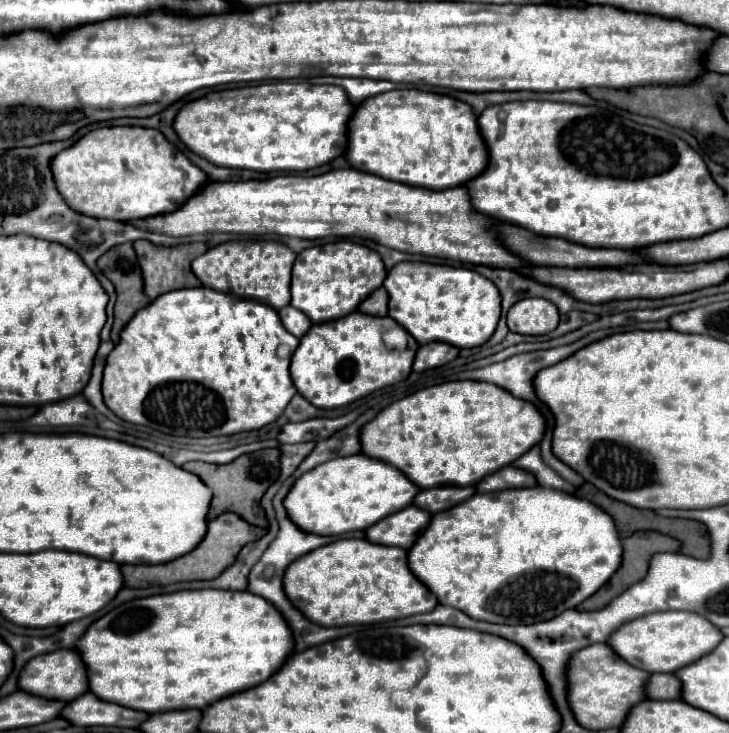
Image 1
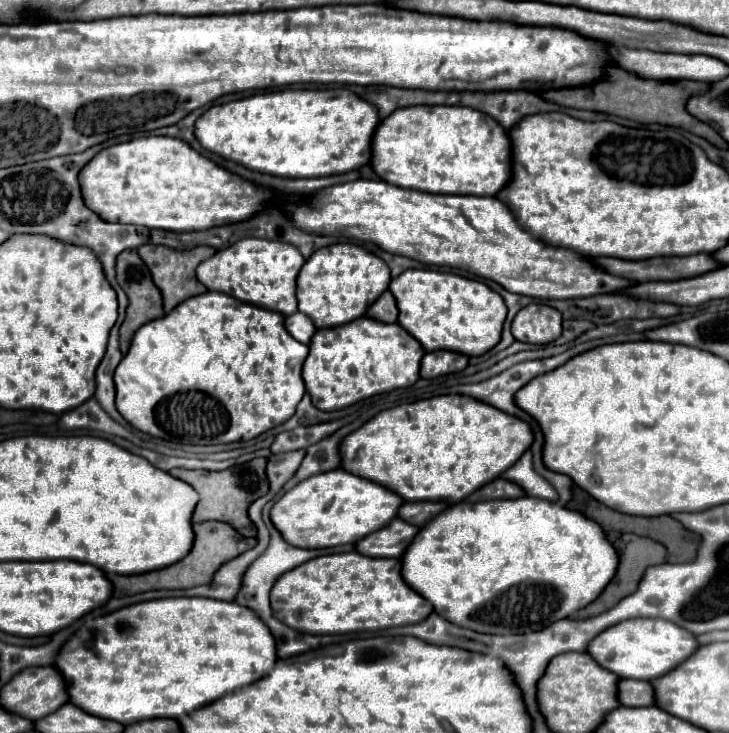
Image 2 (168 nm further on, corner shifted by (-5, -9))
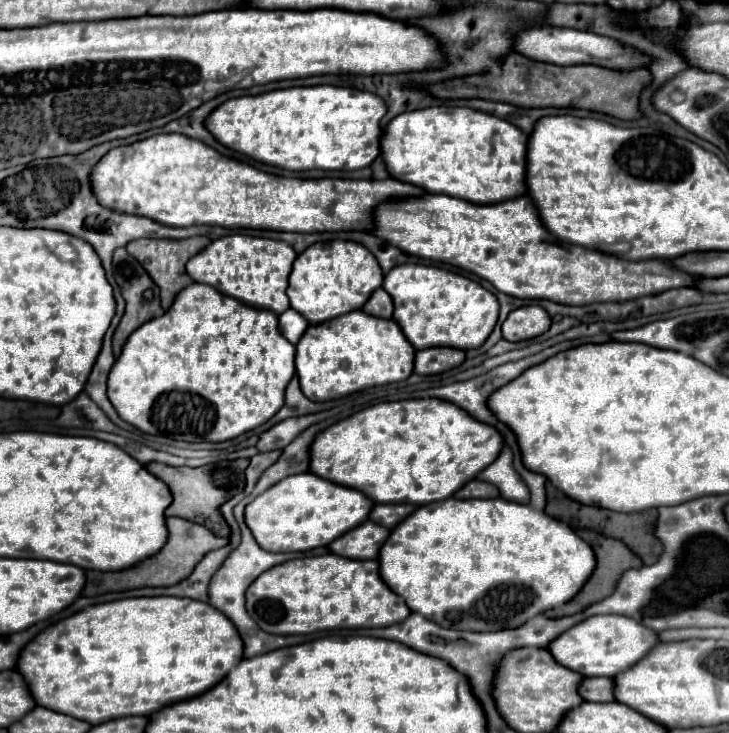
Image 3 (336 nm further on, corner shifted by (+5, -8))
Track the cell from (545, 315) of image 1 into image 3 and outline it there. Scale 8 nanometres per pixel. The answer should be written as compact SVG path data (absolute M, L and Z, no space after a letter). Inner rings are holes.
M524 305L514 309L502 325L506 341L526 341L550 329L550 315L540 305Z

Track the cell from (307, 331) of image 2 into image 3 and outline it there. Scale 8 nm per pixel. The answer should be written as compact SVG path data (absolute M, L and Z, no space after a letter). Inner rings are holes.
M288 309L284 311L282 315L278 315L278 323L280 323L280 333L292 343L296 345L300 341L300 337L304 335L306 327L308 327L308 321L296 313L294 309Z

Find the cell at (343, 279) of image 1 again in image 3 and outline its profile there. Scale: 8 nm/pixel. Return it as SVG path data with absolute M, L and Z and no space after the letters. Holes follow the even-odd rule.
M332 241L332 243L314 243L294 261L290 273L290 307L296 309L310 325L334 319L348 311L362 309L370 293L382 287L384 273L376 257L360 243L354 241Z

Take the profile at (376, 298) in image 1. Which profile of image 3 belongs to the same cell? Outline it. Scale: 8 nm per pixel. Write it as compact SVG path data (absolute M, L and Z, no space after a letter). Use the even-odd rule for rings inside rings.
M380 287L372 293L372 297L366 301L366 305L362 307L364 313L370 313L374 317L382 317L382 319L390 319L392 317L392 297Z

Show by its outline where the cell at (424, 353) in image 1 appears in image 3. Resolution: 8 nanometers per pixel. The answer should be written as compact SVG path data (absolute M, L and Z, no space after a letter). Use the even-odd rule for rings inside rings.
M430 347L430 349L416 351L414 373L418 373L418 375L436 375L436 373L444 373L452 367L458 367L462 361L464 361L464 351L462 349Z

